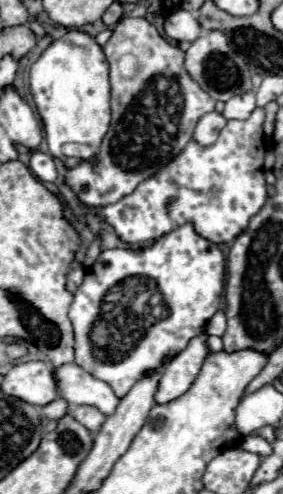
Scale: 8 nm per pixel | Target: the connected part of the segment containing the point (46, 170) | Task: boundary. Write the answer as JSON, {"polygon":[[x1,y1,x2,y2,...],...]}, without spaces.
{"polygon":[[36,152,30,158,30,170,42,180,42,182,54,182,56,180,56,166,54,158,44,152]]}

